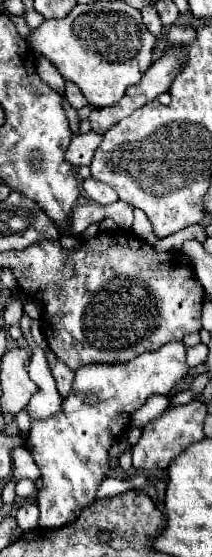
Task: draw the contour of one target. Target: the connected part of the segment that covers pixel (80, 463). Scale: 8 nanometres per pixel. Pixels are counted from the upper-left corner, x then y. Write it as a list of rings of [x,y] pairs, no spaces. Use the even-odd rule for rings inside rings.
[[[171,342],[155,352],[147,352],[143,356],[137,356],[135,360],[131,360],[127,364],[89,364],[89,366],[83,366],[75,372],[73,388],[67,394],[67,398],[63,398],[59,416],[31,422],[25,446],[31,452],[35,464],[39,466],[41,480],[43,480],[43,486],[37,490],[37,504],[41,510],[41,514],[39,514],[41,528],[57,530],[61,526],[67,526],[69,522],[73,522],[77,518],[77,514],[83,508],[87,508],[89,504],[95,502],[97,488],[103,482],[103,478],[109,474],[109,468],[111,468],[109,466],[109,450],[111,450],[115,438],[125,434],[125,430],[131,424],[131,412],[139,410],[147,402],[149,396],[153,396],[153,394],[167,396],[173,390],[173,386],[187,376],[189,366],[187,366],[185,352],[187,352],[187,348],[183,342]],[[85,392],[95,392],[99,396],[99,404],[89,408],[83,402]]]

